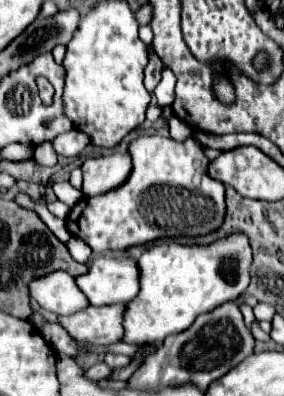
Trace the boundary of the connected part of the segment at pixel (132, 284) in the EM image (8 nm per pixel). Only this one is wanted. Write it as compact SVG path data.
M97 257L91 261L89 271L85 275L75 277L77 287L89 299L91 305L117 305L129 303L139 291L139 269L137 263L131 259L111 259L111 257Z

